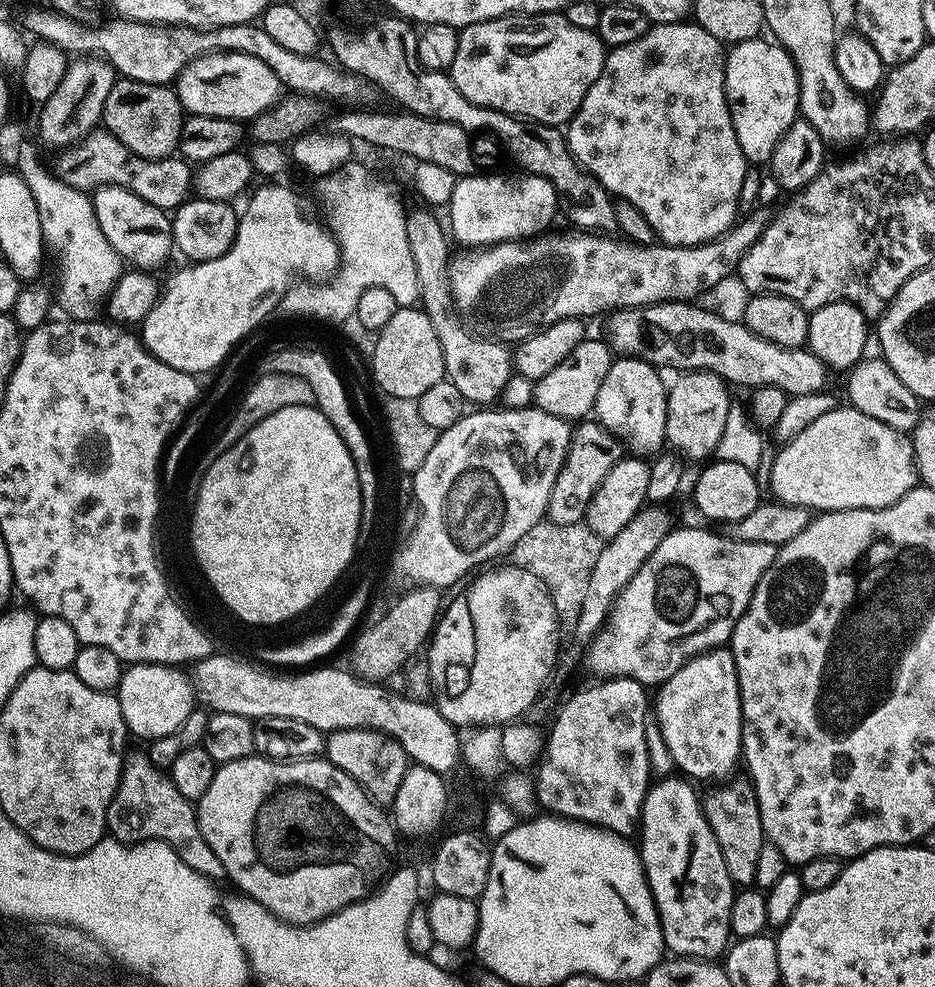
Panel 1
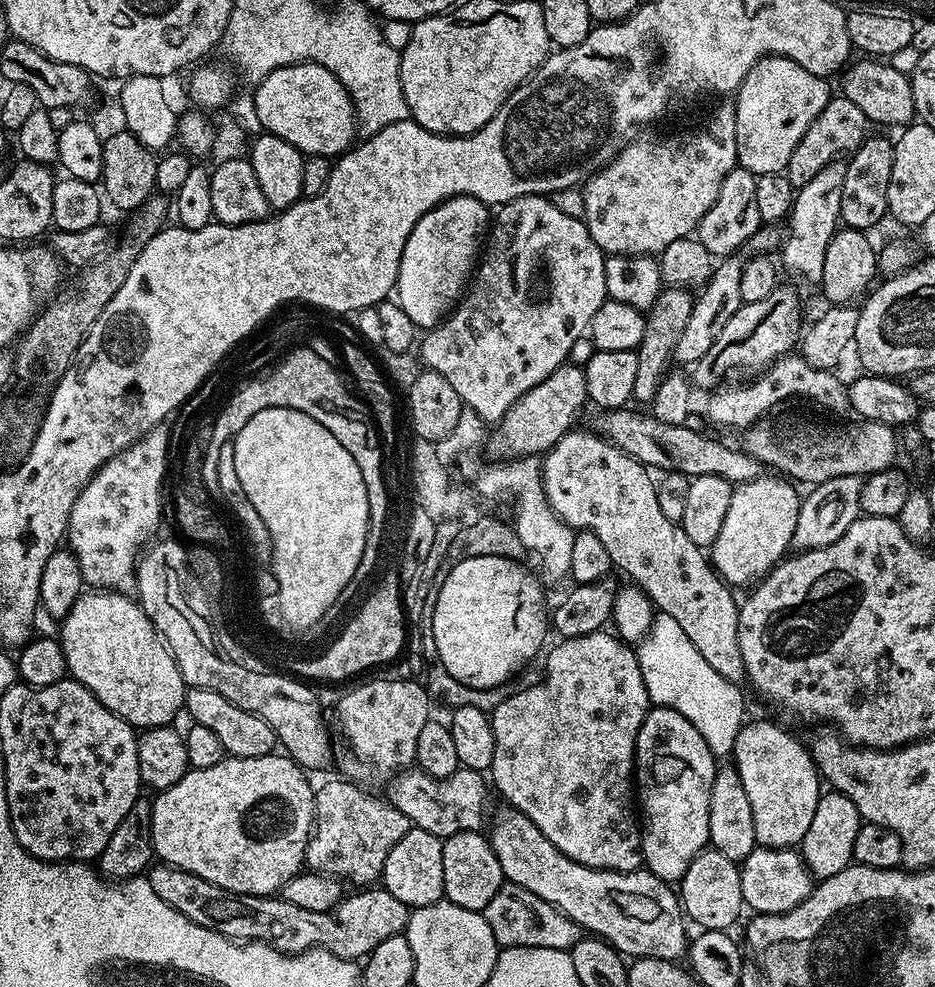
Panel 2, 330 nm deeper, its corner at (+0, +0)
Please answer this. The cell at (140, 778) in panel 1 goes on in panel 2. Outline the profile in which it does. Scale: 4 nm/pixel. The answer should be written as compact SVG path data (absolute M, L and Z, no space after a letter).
M153 867L147 873L146 882L152 887L152 892L158 894L158 898L162 902L166 902L170 908L186 914L186 918L190 918L198 926L213 928L214 931L221 932L228 939L237 942L263 942L288 954L306 952L310 948L324 948L344 960L356 962L367 957L368 953L382 942L386 942L386 938L399 936L408 927L410 909L402 902L398 902L398 898L394 898L394 894L390 894L382 886L372 886L367 890L357 891L360 892L357 896L345 895L330 912L315 912L314 910L306 910L302 906L294 906L275 895L240 896L237 892L225 892L224 889L181 868L159 867Z

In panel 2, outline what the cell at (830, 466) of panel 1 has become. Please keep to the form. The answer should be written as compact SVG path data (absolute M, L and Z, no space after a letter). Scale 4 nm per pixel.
M761 474L750 482L733 487L730 510L726 510L726 522L722 522L722 530L718 530L718 538L711 546L710 563L720 579L729 586L751 585L759 581L789 551L802 496L796 493L795 483L776 474L768 475L772 476Z

